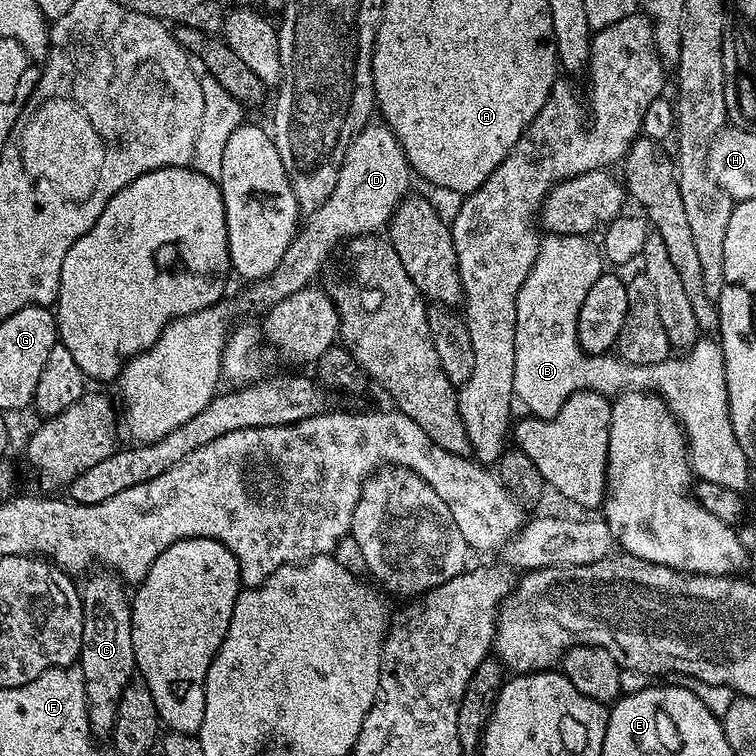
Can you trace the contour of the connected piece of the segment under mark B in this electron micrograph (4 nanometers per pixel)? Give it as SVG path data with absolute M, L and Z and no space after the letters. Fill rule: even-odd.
M545 235L540 242L540 253L536 265L530 270L526 282L522 282L522 290L516 299L516 329L514 330L514 396L529 408L536 418L551 418L570 398L572 392L581 388L589 388L605 394L619 394L631 385L636 390L655 390L668 403L668 409L680 421L685 436L688 437L688 458L692 461L693 473L700 480L729 488L731 492L740 492L736 484L740 484L740 451L744 449L734 434L734 426L730 418L728 405L728 387L726 386L726 366L724 352L720 349L719 339L704 334L694 345L696 357L693 360L675 360L669 358L661 364L651 364L645 368L621 360L619 355L605 354L590 356L582 350L578 342L578 310L582 310L582 302L586 293L602 274L602 252L591 244L588 236L553 236Z

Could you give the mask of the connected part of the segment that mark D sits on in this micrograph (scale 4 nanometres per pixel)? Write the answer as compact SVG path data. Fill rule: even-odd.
M383 122L365 124L346 150L338 182L330 198L326 198L323 206L303 221L276 269L266 278L251 281L247 285L249 306L261 310L274 307L282 302L282 298L290 298L290 294L309 287L315 281L312 279L315 276L317 279L324 265L329 263L331 256L328 255L332 251L333 255L341 242L387 229L396 207L409 195L411 188L408 187L412 180L414 181L412 167L409 166L406 154L392 129Z

